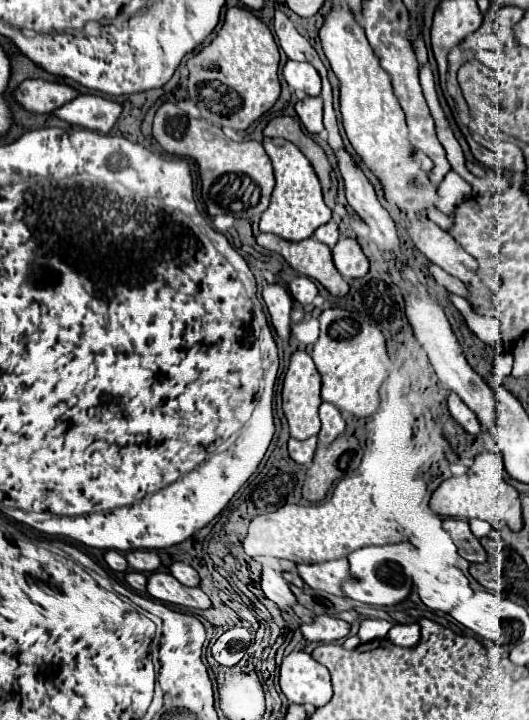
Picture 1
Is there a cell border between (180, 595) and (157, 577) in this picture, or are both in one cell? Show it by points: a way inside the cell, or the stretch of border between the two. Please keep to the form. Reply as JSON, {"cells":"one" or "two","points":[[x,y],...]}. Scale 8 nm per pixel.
{"cells":"one","points":[[167,581]]}

